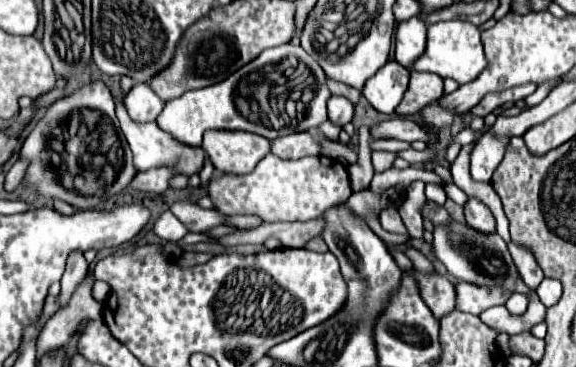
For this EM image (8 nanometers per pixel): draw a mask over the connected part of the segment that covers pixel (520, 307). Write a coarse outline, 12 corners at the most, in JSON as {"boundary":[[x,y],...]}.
{"boundary":[[511,294],[511,314],[527,310],[527,294]]}

